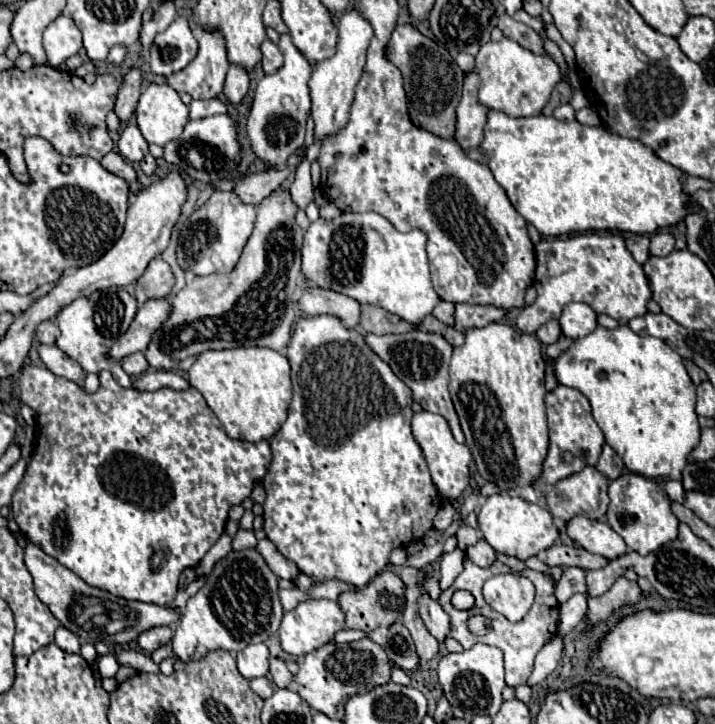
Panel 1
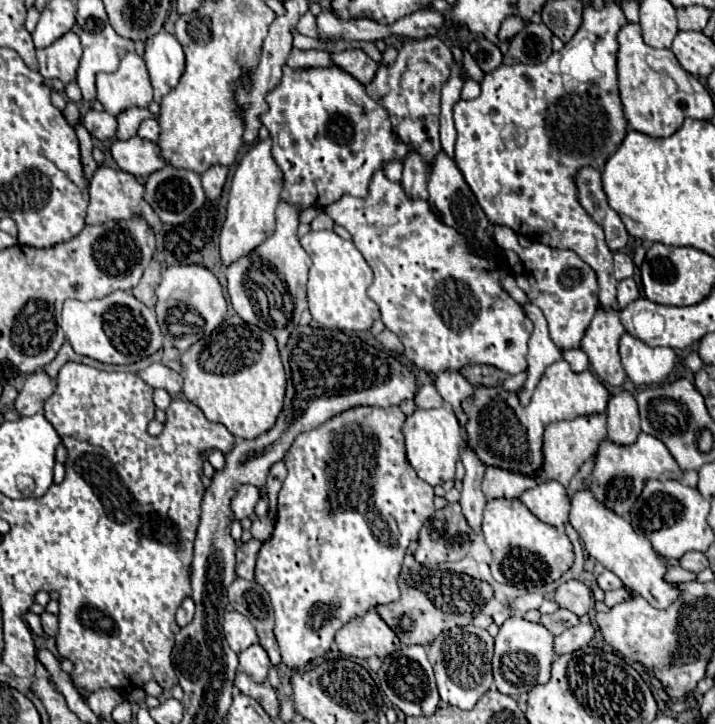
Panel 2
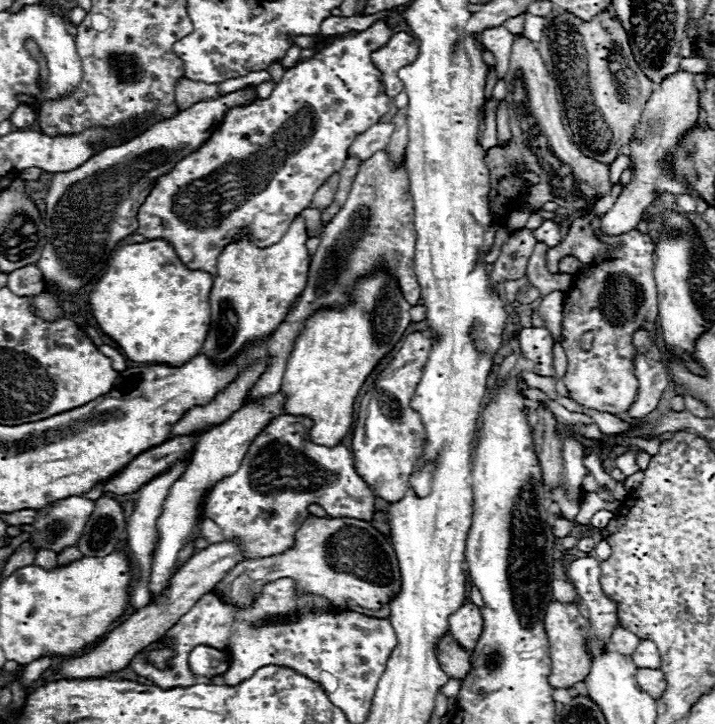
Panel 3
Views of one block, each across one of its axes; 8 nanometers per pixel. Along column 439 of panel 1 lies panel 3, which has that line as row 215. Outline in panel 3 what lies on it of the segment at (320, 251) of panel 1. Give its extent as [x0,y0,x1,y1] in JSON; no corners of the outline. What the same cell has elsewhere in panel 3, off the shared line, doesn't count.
[202,214,310,360]

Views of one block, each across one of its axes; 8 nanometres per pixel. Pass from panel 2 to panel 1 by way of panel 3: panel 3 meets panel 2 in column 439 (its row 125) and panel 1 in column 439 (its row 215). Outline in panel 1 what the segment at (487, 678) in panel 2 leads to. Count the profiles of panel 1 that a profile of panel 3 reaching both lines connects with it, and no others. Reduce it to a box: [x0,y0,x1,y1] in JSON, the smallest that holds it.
[420,596,450,642]

